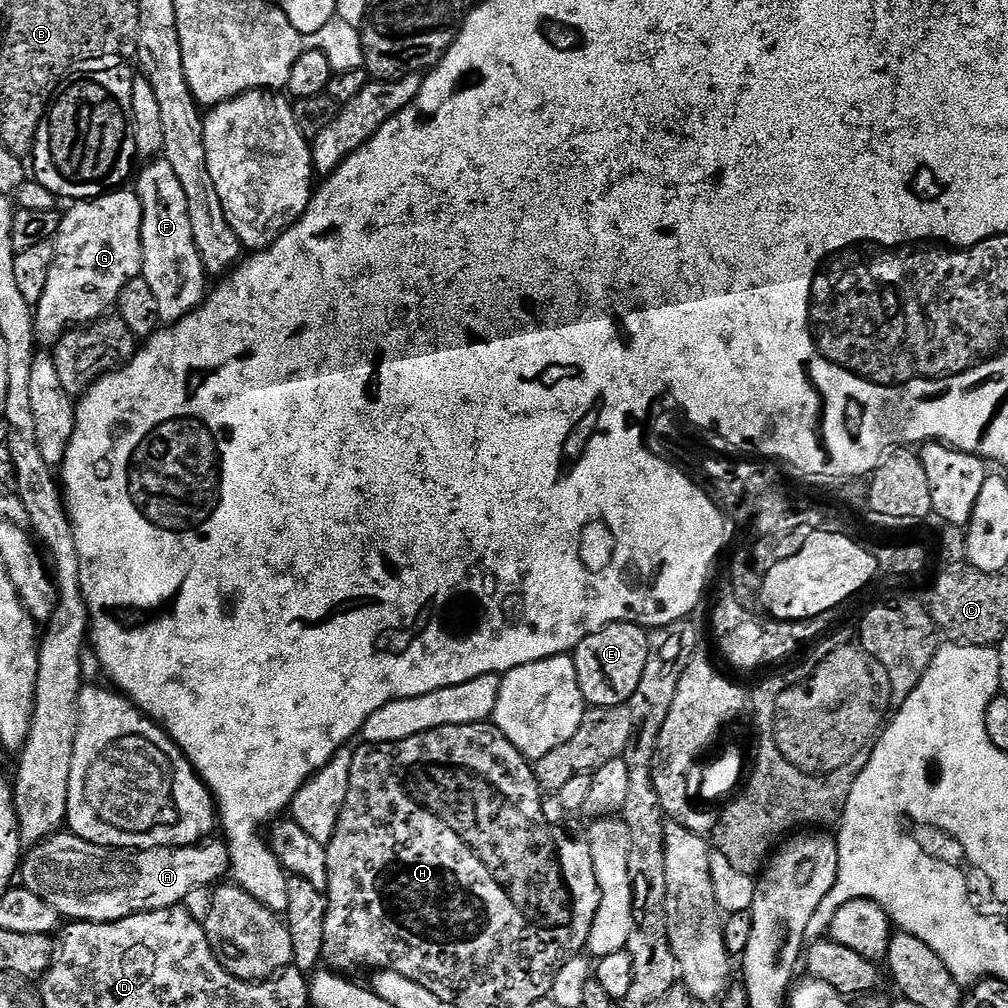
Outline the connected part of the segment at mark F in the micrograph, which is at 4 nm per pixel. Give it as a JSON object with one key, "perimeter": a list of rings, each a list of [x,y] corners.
{"perimeter":[[[163,158],[143,166],[145,168],[140,172],[140,188],[138,187],[142,206],[142,275],[146,282],[150,282],[150,290],[154,290],[154,302],[158,302],[161,321],[171,326],[203,304],[206,273],[194,240],[186,190],[182,188],[178,174],[174,174],[174,170]]]}

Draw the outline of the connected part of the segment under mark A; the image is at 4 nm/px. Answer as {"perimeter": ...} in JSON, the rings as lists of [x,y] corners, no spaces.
{"perimeter":[[[61,830],[55,836],[48,837],[42,843],[37,844],[35,848],[27,849],[26,855],[22,860],[22,884],[29,888],[38,898],[46,901],[53,910],[62,918],[67,918],[72,922],[91,922],[94,924],[110,924],[114,920],[121,920],[127,916],[133,916],[139,912],[153,912],[163,908],[175,908],[183,905],[191,892],[199,888],[208,888],[221,883],[223,876],[227,877],[230,872],[230,859],[228,857],[228,846],[223,839],[209,838],[198,844],[188,844],[184,848],[141,848],[133,850],[130,848],[107,848],[86,842],[82,838],[73,836],[71,831]]]}

